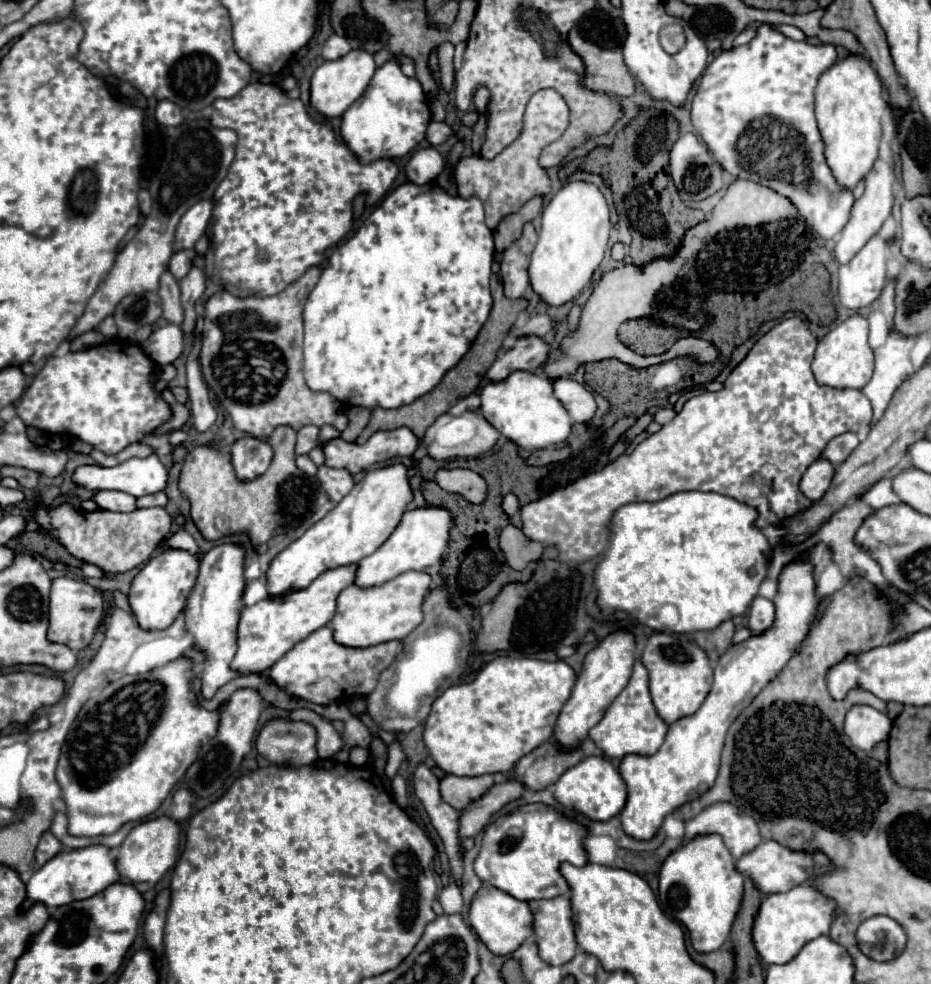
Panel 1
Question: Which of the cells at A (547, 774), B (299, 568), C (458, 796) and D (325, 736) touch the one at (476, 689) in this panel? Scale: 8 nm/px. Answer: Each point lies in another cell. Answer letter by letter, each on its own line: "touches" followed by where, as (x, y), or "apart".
A: touches (525, 755)
B: apart
C: touches (470, 776)
D: apart

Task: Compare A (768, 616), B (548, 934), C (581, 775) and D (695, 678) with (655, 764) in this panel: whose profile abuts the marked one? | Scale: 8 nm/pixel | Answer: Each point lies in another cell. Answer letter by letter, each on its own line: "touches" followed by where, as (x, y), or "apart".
A: touches (775, 616)
B: apart
C: touches (626, 789)
D: touches (701, 703)

